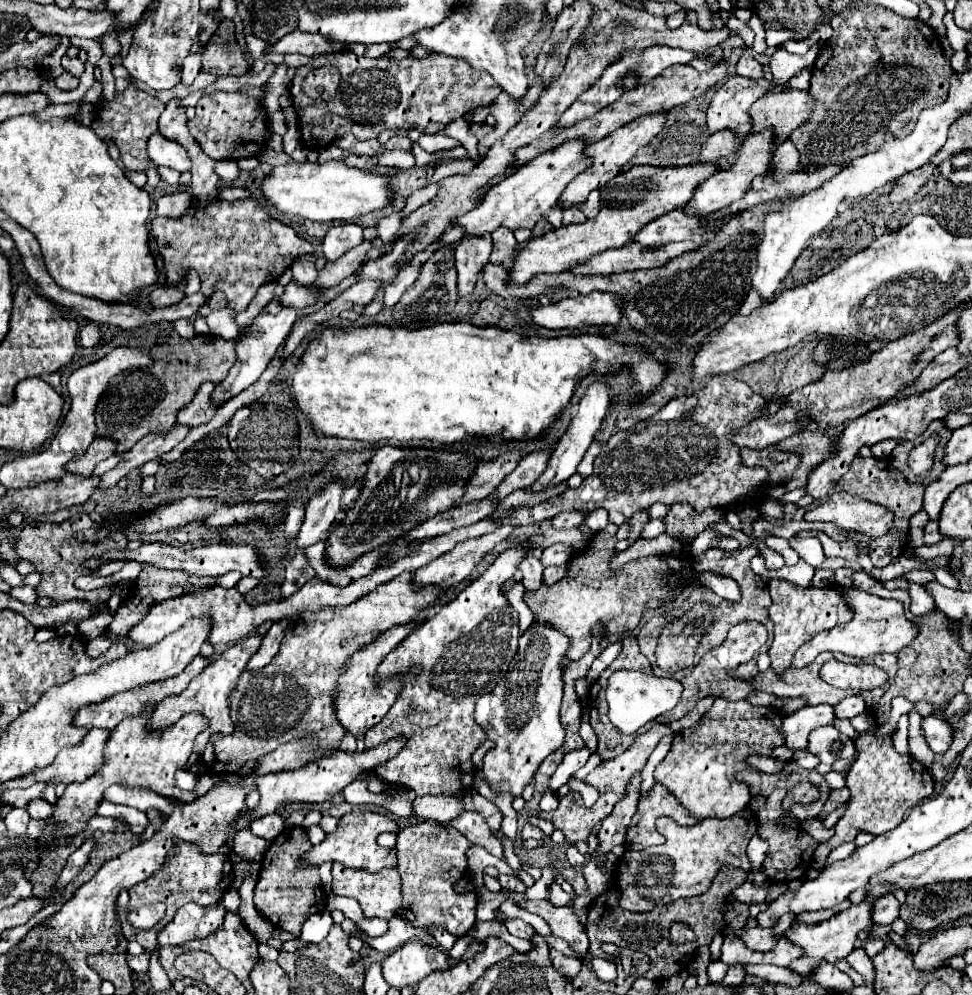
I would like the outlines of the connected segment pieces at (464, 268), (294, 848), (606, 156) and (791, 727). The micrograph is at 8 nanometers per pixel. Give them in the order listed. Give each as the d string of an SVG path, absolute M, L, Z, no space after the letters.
M491 235L469 239L457 245L455 251L455 269L457 269L457 291L461 297L467 297L475 289L477 275L481 267L487 265L491 255Z
M293 827L285 829L267 849L263 861L261 861L261 871L259 871L259 881L255 887L255 907L259 913L269 919L277 929L285 929L299 939L301 935L301 925L305 923L307 917L313 913L325 909L325 893L321 889L321 877L317 867L307 867L301 869L301 855L311 849L311 841L305 833L303 827Z
M655 113L655 115L643 115L639 119L635 119L633 123L627 123L625 127L619 127L613 135L593 143L587 147L585 151L585 157L591 157L593 159L593 165L587 167L581 175L577 175L567 187L565 191L561 193L561 199L559 199L559 207L567 209L567 207L575 207L579 203L585 203L587 195L593 191L593 189L601 189L609 179L613 179L617 173L621 173L623 165L635 155L635 151L643 145L647 145L663 127L665 123L665 115L667 113Z
M809 705L793 715L785 715L781 731L785 735L785 747L791 751L801 751L807 747L807 737L813 729L831 725L835 721L831 705Z

